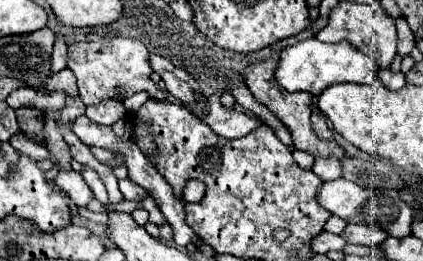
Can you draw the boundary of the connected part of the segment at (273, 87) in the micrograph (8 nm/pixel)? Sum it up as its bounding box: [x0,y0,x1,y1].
[245,54,345,156]

